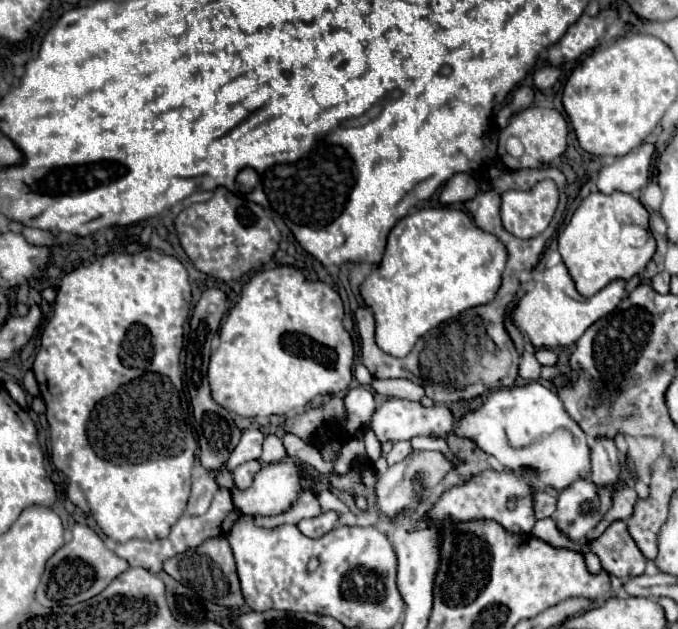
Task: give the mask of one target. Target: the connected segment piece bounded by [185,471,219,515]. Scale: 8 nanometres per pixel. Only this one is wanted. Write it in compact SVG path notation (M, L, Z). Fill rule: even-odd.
M203 473L197 481L193 481L193 487L191 487L191 497L189 497L189 503L187 503L187 509L185 509L185 515L203 515L209 505L211 505L211 499L213 495L217 493L217 483L213 481L213 473Z

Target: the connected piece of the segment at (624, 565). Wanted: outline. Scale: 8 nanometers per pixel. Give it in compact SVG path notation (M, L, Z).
M617 519L617 523L611 523L603 531L601 539L593 539L593 543L589 543L589 551L593 551L599 557L601 567L615 577L627 579L637 577L645 571L647 559L641 555L637 543L633 543L633 537L621 519Z

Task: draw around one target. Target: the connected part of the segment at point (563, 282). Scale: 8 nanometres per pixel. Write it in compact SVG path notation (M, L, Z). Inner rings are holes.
M565 265L551 267L515 305L511 313L513 325L531 341L535 349L541 347L569 347L601 317L609 315L625 295L625 281L613 281L593 297L581 297L565 269Z

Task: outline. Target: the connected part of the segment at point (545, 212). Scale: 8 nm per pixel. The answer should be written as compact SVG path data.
M541 181L531 191L505 191L501 195L503 227L509 233L513 233L515 237L523 237L523 239L535 237L547 229L547 225L557 209L557 201L559 201L559 195L557 195L557 187L553 181Z

